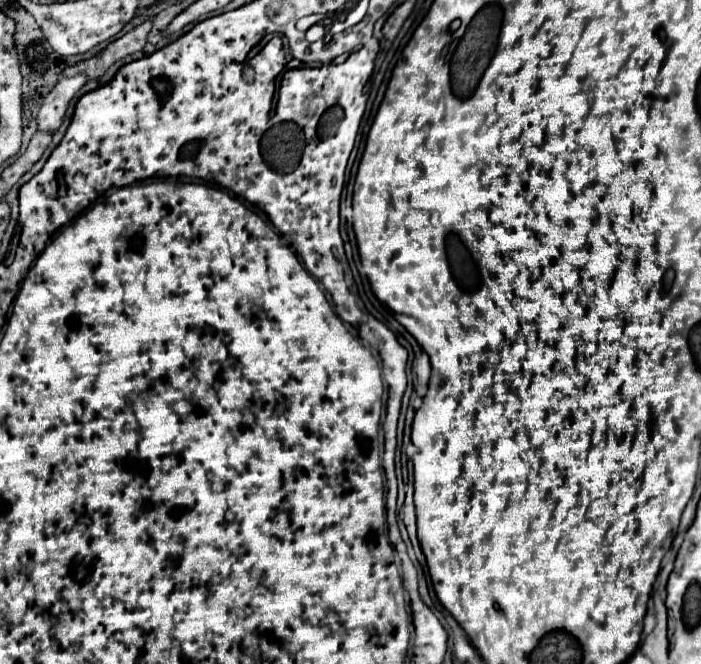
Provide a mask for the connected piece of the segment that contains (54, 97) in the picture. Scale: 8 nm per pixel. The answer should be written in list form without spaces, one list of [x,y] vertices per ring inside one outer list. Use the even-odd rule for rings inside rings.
[[[76,75],[76,77],[62,77],[56,87],[44,97],[42,107],[38,111],[38,129],[40,131],[48,131],[54,133],[64,119],[64,113],[72,101],[72,97],[80,91],[80,87],[86,83],[84,75]]]

